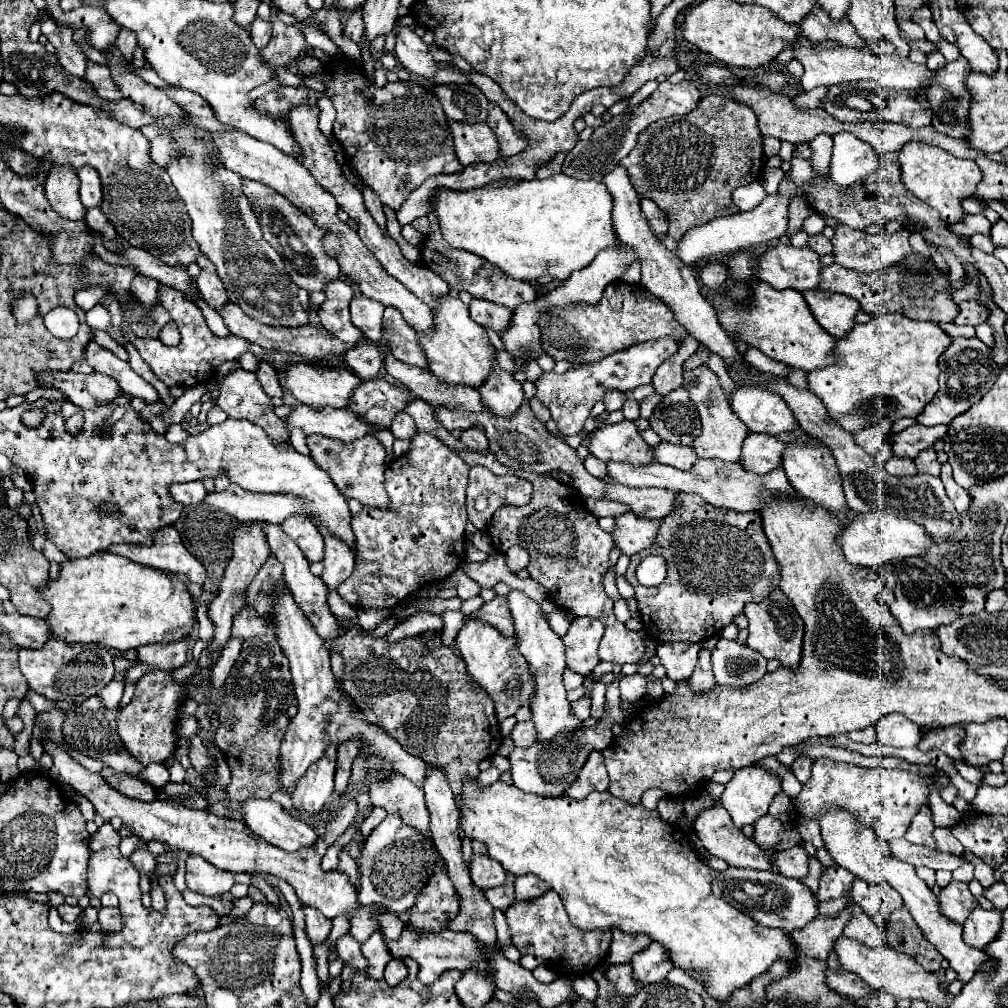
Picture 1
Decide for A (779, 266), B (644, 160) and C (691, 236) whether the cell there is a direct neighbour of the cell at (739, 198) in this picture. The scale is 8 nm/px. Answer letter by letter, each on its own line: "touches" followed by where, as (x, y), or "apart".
A: apart
B: touches (738, 187)
C: touches (755, 206)

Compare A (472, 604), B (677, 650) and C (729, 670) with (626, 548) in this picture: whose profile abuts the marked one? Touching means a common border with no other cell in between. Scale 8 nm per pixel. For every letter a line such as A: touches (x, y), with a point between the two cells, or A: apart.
A: apart
B: apart
C: apart

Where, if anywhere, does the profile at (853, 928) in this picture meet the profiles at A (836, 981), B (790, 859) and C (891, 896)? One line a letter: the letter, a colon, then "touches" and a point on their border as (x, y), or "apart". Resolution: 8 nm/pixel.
A: apart
B: apart
C: touches (867, 913)

